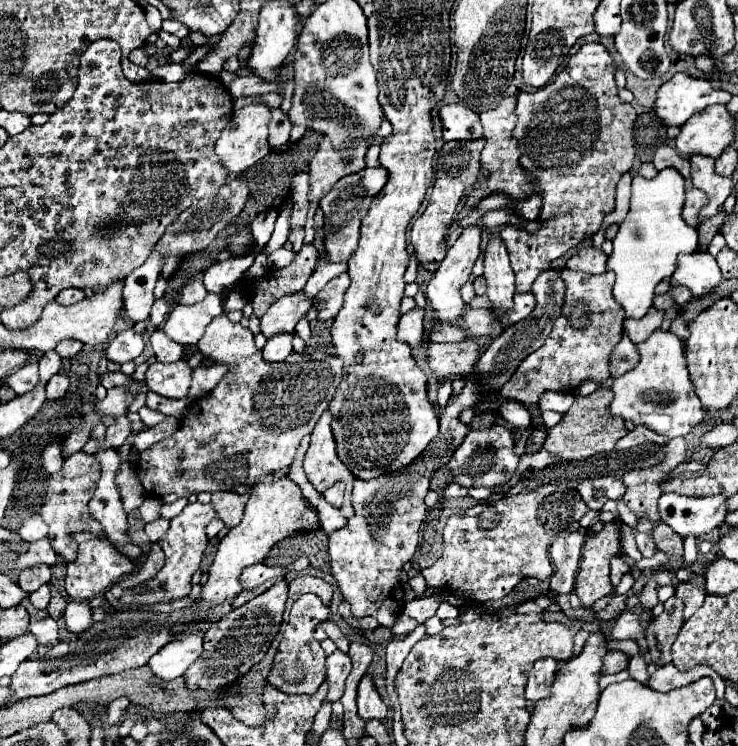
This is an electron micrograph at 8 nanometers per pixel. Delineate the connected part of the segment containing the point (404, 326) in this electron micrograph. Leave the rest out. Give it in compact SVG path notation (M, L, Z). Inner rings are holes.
M414 308L400 318L398 338L404 342L420 342L420 332L424 332L424 310Z

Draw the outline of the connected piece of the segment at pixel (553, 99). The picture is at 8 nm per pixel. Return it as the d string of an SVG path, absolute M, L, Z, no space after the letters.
M584 44L568 62L568 66L558 72L554 82L536 92L522 92L516 104L516 126L514 138L520 146L520 166L532 182L536 182L536 194L542 198L542 208L538 214L538 230L530 234L520 224L506 224L500 232L516 274L516 292L526 292L540 270L550 268L550 262L564 256L568 250L576 248L584 238L592 236L606 214L614 210L616 184L624 172L632 168L634 162L634 120L636 110L618 98L618 88L614 84L616 62L606 52L602 44Z

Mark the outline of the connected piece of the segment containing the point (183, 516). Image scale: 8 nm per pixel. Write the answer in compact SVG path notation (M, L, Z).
M200 502L186 504L184 510L176 518L170 520L170 530L166 532L166 536L158 540L158 544L162 546L164 556L166 556L164 566L150 580L142 582L140 586L124 590L122 598L118 600L120 612L154 614L152 606L156 606L156 604L172 604L176 600L188 598L190 590L192 590L192 574L200 568L200 560L202 560L202 554L204 554L206 544L208 544L206 526L214 518L216 518L216 510L212 508L212 504L200 504Z

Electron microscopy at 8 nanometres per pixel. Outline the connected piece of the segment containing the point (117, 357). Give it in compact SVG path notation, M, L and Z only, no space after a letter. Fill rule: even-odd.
M124 330L124 332L118 332L116 338L108 342L106 354L108 354L108 360L116 364L124 364L128 360L136 360L142 354L142 350L144 350L142 336L136 330Z

